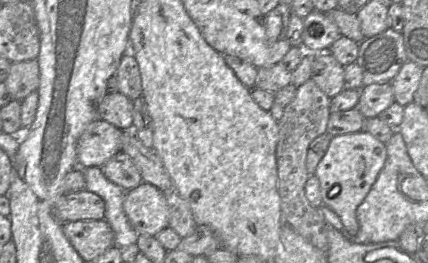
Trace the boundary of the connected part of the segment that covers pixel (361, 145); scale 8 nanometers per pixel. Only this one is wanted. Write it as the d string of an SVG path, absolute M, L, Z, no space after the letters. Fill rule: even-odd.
M359 132L332 136L328 149L315 170L320 182L320 196L325 206L334 211L350 235L357 234L356 209L363 202L387 158L386 144L370 133Z

